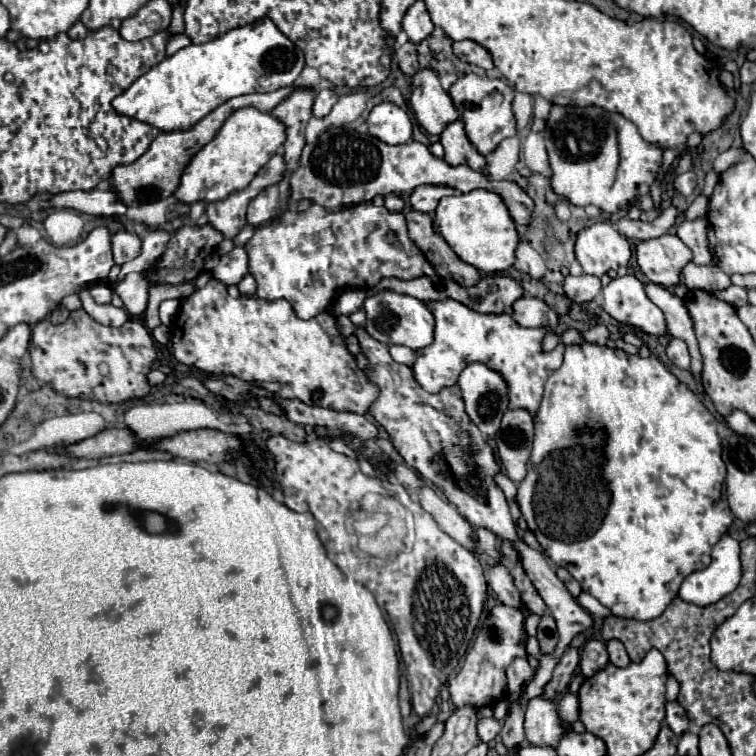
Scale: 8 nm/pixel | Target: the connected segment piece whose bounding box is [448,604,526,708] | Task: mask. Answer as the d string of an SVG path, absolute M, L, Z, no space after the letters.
M496 604L486 620L482 622L474 646L466 654L466 660L460 672L448 682L450 698L454 706L492 706L506 692L506 668L514 658L526 658L526 634L524 634L524 614L516 608L506 608L504 604Z

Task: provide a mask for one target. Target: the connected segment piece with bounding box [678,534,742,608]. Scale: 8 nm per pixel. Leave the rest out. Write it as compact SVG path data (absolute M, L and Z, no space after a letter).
M724 534L712 548L710 566L686 576L678 590L678 598L686 600L688 604L706 608L710 604L716 604L722 596L730 594L738 586L740 576L740 546L734 538Z

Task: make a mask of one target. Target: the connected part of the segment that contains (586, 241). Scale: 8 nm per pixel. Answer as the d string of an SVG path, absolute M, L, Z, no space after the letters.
M596 222L582 232L576 240L576 258L586 274L602 276L608 270L626 266L632 256L630 244L608 222Z

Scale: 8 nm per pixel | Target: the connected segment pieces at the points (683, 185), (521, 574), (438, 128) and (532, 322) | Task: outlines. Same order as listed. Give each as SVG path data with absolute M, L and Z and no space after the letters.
M684 172L684 174L678 174L676 178L674 178L674 188L676 188L676 192L680 192L680 194L684 194L684 196L688 196L688 194L692 194L692 190L694 190L694 184L696 184L696 176L694 176L694 172Z
M518 562L518 564L510 570L510 574L512 574L512 578L514 578L514 584L516 584L516 588L518 588L520 596L522 596L522 604L526 606L528 614L538 614L538 616L542 616L542 614L546 612L546 604L542 602L542 598L540 598L538 592L534 590L532 582L528 580L526 572L522 570L522 564Z
M432 70L416 72L410 78L410 82L414 84L410 104L420 126L426 130L426 134L440 136L446 124L452 124L454 120L460 118L458 112L454 110L450 96L440 86L438 76Z
M520 298L514 302L514 310L512 310L512 318L520 324L520 326L528 326L528 328L548 328L554 330L558 324L558 314L540 298Z

